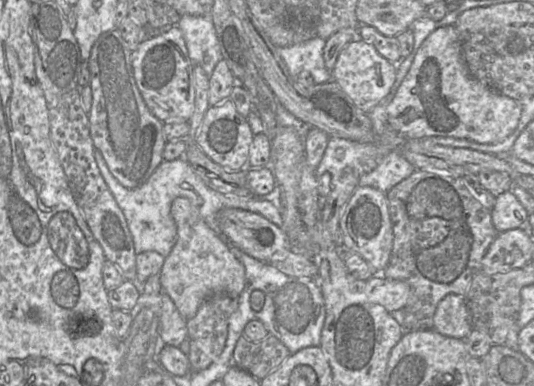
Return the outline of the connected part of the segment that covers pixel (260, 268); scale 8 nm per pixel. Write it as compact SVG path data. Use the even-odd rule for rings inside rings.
M229 239L225 243L234 256L244 265L246 285L238 297L238 308L228 323L228 337L221 359L232 355L238 339L243 336L246 324L252 320L262 322L267 331L277 337L292 353L311 346L320 346L321 332L325 321L325 307L321 289L317 281L310 277L292 277L282 273L269 261L255 259ZM254 290L265 294L264 306L259 311L251 307L250 296Z

